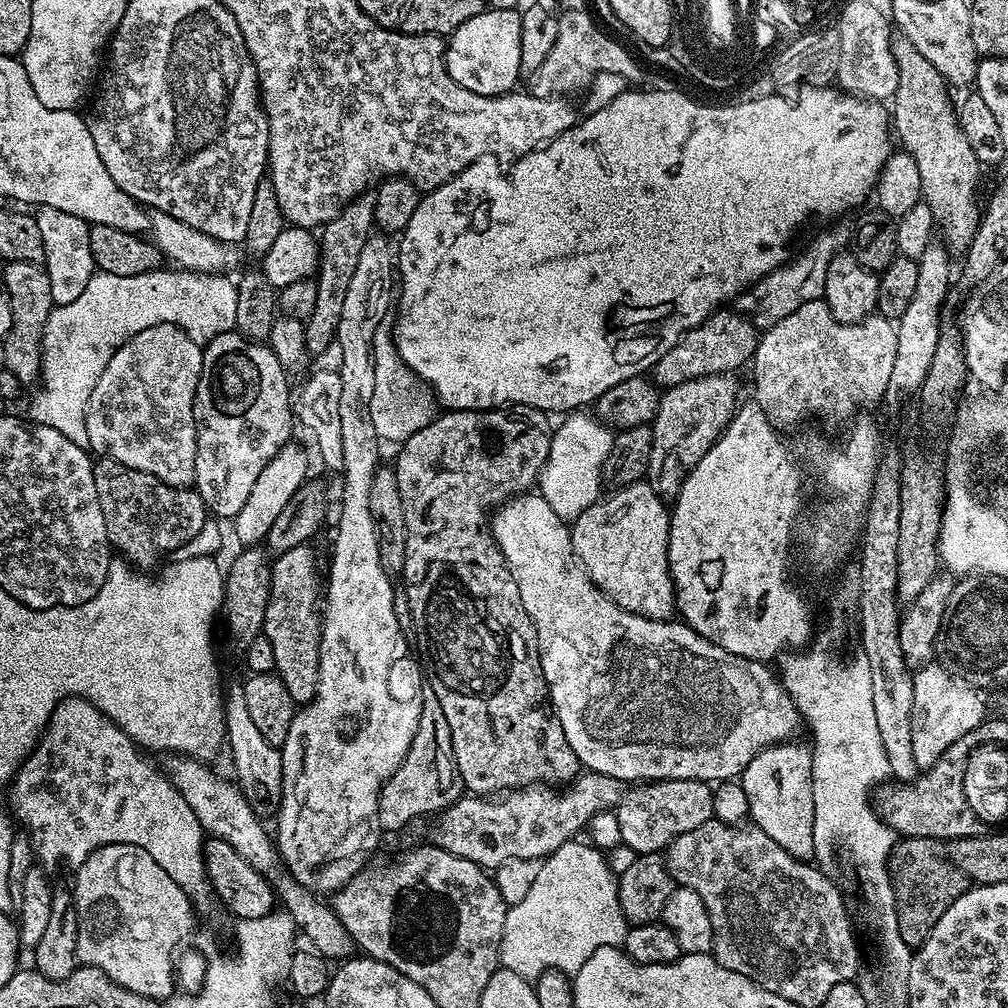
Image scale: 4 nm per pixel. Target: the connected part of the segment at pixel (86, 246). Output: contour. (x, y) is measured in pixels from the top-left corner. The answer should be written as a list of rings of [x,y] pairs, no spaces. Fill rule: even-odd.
[[[54,206],[37,207],[34,215],[38,222],[38,231],[42,233],[44,259],[42,266],[50,278],[50,294],[53,305],[69,304],[86,290],[90,278],[97,271],[94,258],[90,254],[90,226],[66,210],[54,210]]]

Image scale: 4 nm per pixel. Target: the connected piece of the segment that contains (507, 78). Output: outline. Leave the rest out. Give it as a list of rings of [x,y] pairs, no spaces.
[[[494,8],[479,12],[470,22],[462,22],[458,30],[447,37],[445,60],[450,78],[458,82],[458,86],[466,86],[466,90],[474,90],[474,94],[483,96],[502,96],[517,87],[516,79],[522,76],[522,22],[520,12],[516,8]]]

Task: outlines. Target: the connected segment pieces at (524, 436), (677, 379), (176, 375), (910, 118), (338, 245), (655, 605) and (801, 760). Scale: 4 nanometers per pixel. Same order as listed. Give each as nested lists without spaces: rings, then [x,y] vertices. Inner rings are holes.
[[[521,404],[509,407],[507,410],[503,408],[492,408],[489,412],[458,412],[455,410],[445,411],[443,414],[437,415],[436,419],[431,420],[426,426],[422,426],[422,430],[415,432],[409,440],[404,441],[399,445],[398,451],[400,452],[396,456],[394,461],[394,467],[396,470],[396,477],[398,478],[398,490],[402,494],[402,506],[404,507],[404,513],[406,514],[406,562],[404,563],[404,570],[402,573],[402,581],[404,580],[404,588],[402,588],[402,594],[408,600],[410,606],[410,614],[412,615],[412,627],[411,631],[416,632],[416,640],[414,636],[414,644],[418,649],[418,660],[422,665],[423,675],[426,677],[426,682],[434,690],[434,694],[438,698],[438,706],[442,706],[442,714],[446,714],[446,722],[450,722],[450,734],[452,735],[452,741],[454,742],[454,758],[456,759],[456,765],[458,766],[458,774],[460,775],[461,785],[469,793],[485,798],[495,797],[497,794],[507,794],[517,788],[527,788],[529,784],[547,784],[549,786],[564,786],[569,782],[576,779],[581,775],[582,765],[579,758],[574,754],[574,750],[570,750],[570,742],[566,742],[566,734],[562,734],[562,726],[556,720],[556,714],[552,710],[551,703],[548,698],[548,687],[544,681],[544,675],[540,669],[540,651],[538,650],[538,638],[536,637],[536,631],[534,626],[530,622],[530,614],[526,614],[526,606],[522,606],[522,594],[518,594],[518,582],[514,582],[514,578],[510,574],[510,570],[506,566],[506,557],[502,554],[502,550],[496,545],[496,539],[492,537],[492,530],[490,527],[490,513],[499,508],[501,504],[509,501],[514,496],[527,493],[528,488],[537,483],[540,478],[540,471],[542,466],[546,462],[546,458],[550,454],[550,442],[552,441],[552,433],[554,431],[553,425],[548,425],[549,417],[543,412],[539,412],[536,408],[527,408]]]
[[[717,310],[697,328],[691,328],[662,358],[654,369],[654,380],[661,389],[674,388],[699,376],[713,376],[722,372],[733,373],[751,361],[756,353],[758,329],[749,317],[735,311]]]
[[[173,324],[150,326],[130,338],[106,362],[102,378],[94,385],[90,402],[86,402],[86,438],[88,448],[97,457],[117,460],[122,466],[154,474],[162,482],[175,488],[192,488],[196,483],[196,427],[194,426],[194,398],[198,378],[202,374],[204,349]]]
[[[893,35],[892,48],[898,62],[898,90],[894,90],[890,101],[890,120],[895,135],[896,132],[900,135],[903,149],[918,162],[922,200],[934,214],[939,233],[944,233],[943,243],[953,253],[967,253],[982,217],[982,204],[976,201],[982,165],[960,129],[954,100],[952,104],[948,97],[948,81],[918,54],[918,46],[914,46],[910,38]]]
[[[367,192],[356,196],[320,232],[318,240],[318,265],[316,281],[319,286],[318,301],[310,318],[305,321],[304,334],[309,355],[316,356],[327,350],[335,341],[338,320],[341,318],[343,299],[354,269],[358,266],[362,249],[369,240],[375,227],[375,195]]]
[[[647,482],[628,484],[611,494],[571,521],[576,556],[585,574],[615,604],[639,616],[671,620],[676,612],[676,587],[668,569],[669,505]]]
[[[785,742],[764,748],[752,759],[750,766],[742,773],[742,783],[750,809],[750,820],[767,836],[774,838],[782,850],[786,850],[795,860],[805,862],[813,859],[814,846],[814,786],[812,785],[812,750],[807,743]]]

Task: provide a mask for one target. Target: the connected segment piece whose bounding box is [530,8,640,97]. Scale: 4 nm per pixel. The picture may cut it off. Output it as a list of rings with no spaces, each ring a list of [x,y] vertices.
[[[572,8],[569,12],[559,13],[558,38],[554,42],[553,49],[550,50],[550,55],[546,57],[546,62],[542,62],[542,66],[531,73],[531,95],[555,94],[567,97],[572,94],[568,92],[578,91],[580,84],[582,88],[598,74],[618,74],[626,82],[639,78],[640,68],[636,65],[637,57],[635,55],[632,57],[614,37],[607,36],[599,28],[601,25],[594,19],[593,13],[588,12],[583,12],[580,8]]]

